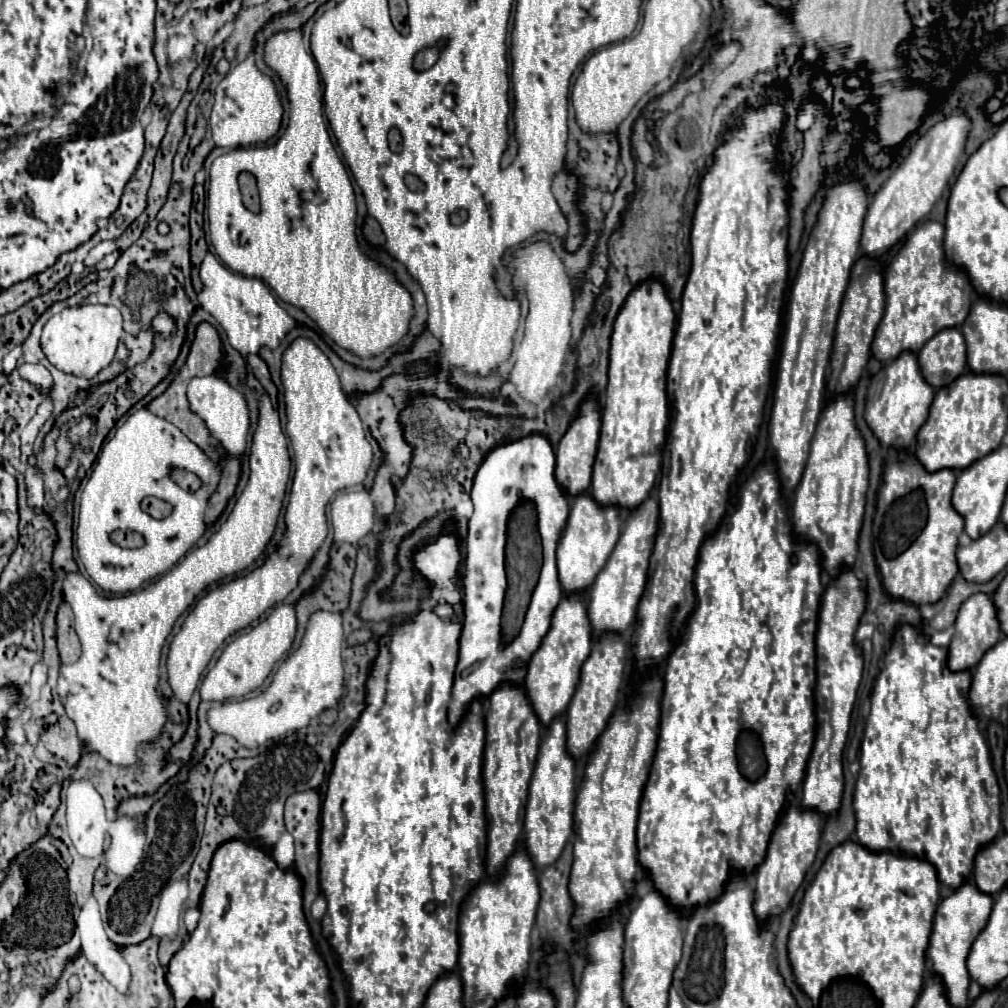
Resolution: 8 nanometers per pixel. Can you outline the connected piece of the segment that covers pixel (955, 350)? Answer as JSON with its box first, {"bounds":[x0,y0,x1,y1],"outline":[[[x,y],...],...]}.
{"bounds":[917,328,965,390],"outline":[[[945,328],[919,350],[917,358],[925,382],[939,390],[965,372],[965,338],[957,328]]]}

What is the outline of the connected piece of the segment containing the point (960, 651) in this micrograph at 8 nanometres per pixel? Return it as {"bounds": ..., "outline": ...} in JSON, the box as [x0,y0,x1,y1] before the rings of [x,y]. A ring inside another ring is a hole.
{"bounds":[947,594,1003,672],"outline":[[[973,594],[971,598],[967,598],[957,614],[955,620],[955,632],[953,638],[949,642],[949,654],[947,654],[947,666],[951,672],[965,672],[971,670],[983,656],[983,652],[987,648],[991,648],[993,644],[997,644],[1003,638],[1001,630],[999,630],[999,622],[995,616],[995,606],[991,596],[987,594]]]}

